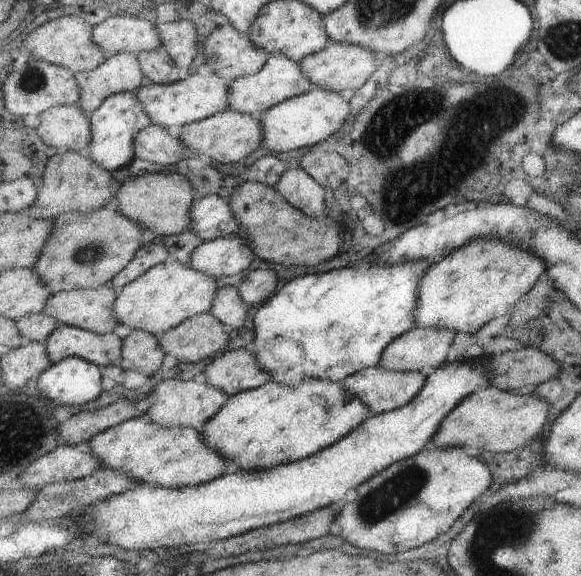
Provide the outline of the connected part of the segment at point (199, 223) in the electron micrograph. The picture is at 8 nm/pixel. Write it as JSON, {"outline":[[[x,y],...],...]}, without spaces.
{"outline":[[[216,195],[196,198],[191,206],[190,228],[202,241],[243,234],[229,202]]]}

